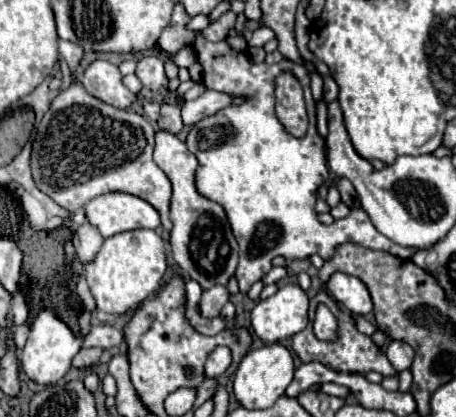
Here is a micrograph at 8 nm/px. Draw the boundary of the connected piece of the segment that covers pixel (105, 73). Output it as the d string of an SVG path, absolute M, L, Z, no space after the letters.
M94 61L84 71L82 83L88 93L118 109L128 109L136 101L136 93L130 93L130 89L124 87L118 67L108 61Z

